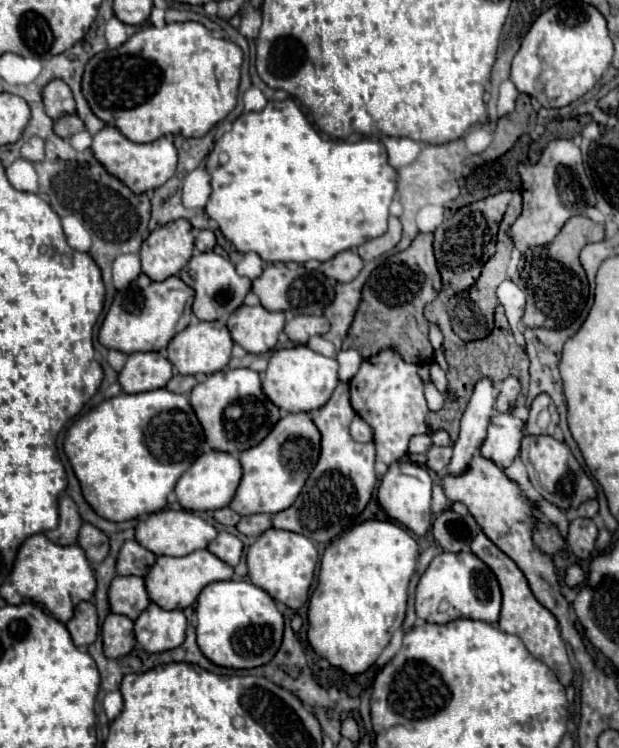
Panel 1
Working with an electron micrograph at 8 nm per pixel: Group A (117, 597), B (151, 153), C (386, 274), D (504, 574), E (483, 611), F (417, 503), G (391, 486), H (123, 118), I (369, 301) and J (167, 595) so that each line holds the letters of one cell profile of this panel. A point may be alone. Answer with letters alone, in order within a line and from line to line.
A
B
C I
D
E
F G
H
J

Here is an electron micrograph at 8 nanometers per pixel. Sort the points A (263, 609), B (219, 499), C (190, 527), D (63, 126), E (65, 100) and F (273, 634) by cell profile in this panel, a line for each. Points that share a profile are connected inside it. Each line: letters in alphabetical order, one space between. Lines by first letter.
A F
B
C
D
E

